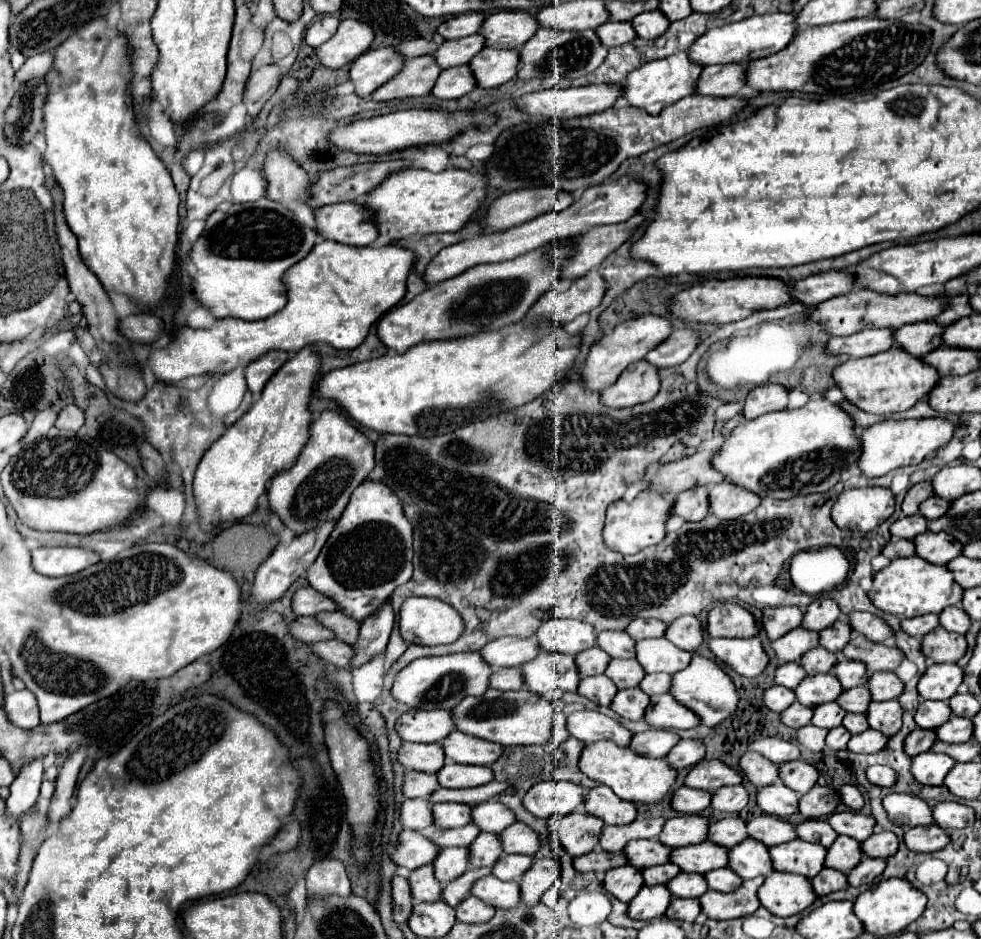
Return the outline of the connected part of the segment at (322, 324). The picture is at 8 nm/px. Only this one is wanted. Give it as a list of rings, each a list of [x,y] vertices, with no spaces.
[[[321,240],[313,246],[313,250],[307,254],[305,260],[295,264],[285,272],[285,284],[287,284],[287,306],[259,322],[245,322],[235,318],[223,318],[209,330],[195,330],[195,328],[181,328],[175,340],[155,350],[147,356],[147,366],[153,370],[155,378],[159,382],[171,384],[185,380],[189,376],[209,374],[209,372],[221,372],[227,374],[239,364],[249,364],[251,360],[263,356],[269,350],[283,350],[283,352],[299,352],[307,344],[331,344],[339,350],[353,350],[357,348],[369,334],[369,328],[391,308],[395,308],[407,290],[407,276],[413,270],[415,254],[413,250],[401,248],[397,244],[385,244],[379,248],[373,246],[347,246],[333,240]]]

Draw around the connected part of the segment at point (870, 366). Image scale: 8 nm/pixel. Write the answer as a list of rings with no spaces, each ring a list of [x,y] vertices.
[[[891,346],[889,350],[867,358],[847,360],[845,364],[835,368],[833,378],[843,390],[845,398],[851,400],[857,408],[871,414],[891,414],[909,410],[917,402],[927,398],[939,382],[939,372],[933,366],[925,364],[921,358],[905,352],[901,346]]]

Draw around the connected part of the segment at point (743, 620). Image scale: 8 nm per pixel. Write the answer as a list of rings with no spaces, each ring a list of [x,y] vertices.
[[[721,602],[707,616],[707,632],[711,638],[749,638],[757,636],[759,628],[755,616],[741,604]]]

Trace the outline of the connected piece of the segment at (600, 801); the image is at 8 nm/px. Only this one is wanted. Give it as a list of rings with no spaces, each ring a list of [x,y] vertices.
[[[607,786],[591,788],[585,800],[585,812],[601,818],[605,824],[631,824],[637,816],[633,802],[625,802]]]

